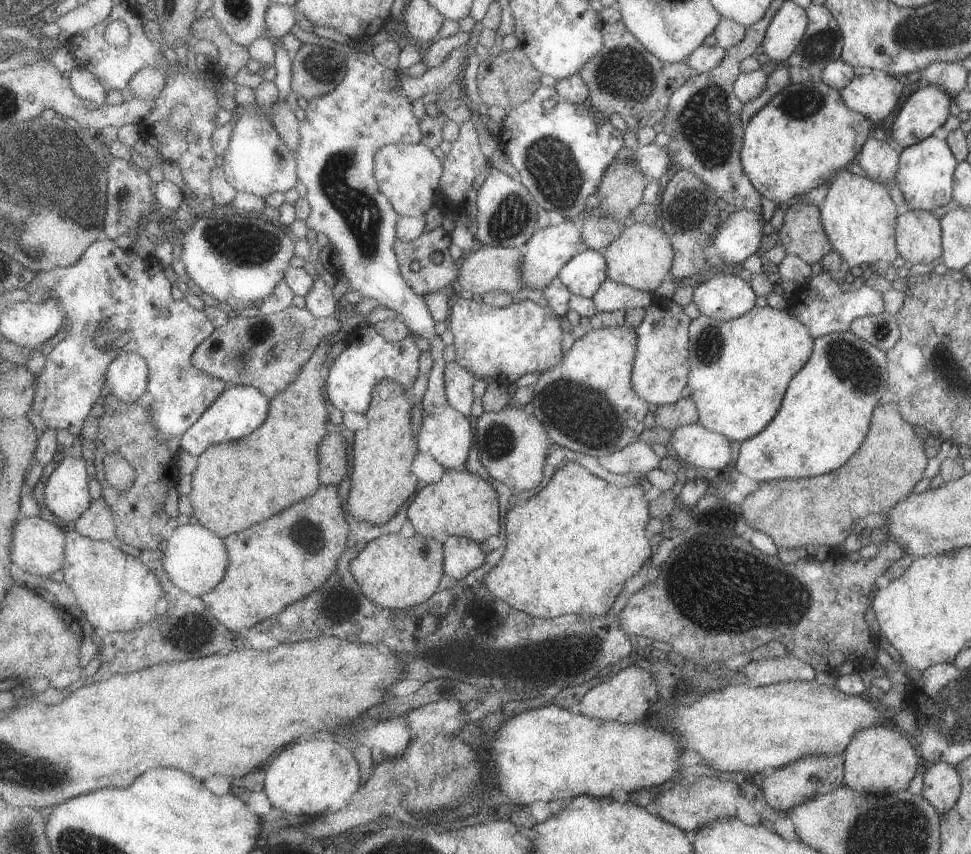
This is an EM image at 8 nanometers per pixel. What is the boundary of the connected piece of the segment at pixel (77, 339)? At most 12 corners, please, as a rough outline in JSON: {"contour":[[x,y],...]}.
{"contour":[[101,237],[27,290],[68,327],[33,411],[81,437],[109,365],[139,353],[158,439],[230,386],[198,369],[217,330],[173,276]]}

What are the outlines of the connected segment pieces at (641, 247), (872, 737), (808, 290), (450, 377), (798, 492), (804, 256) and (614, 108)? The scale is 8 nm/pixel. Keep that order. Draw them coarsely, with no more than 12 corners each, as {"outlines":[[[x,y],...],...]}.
{"outlines":[[[631,219],[602,250],[607,278],[654,291],[671,277],[663,229]],[[885,724],[855,731],[844,785],[905,791],[921,770],[916,747]],[[825,271],[786,296],[814,339],[885,312],[863,284],[843,290]],[[455,360],[445,371],[449,402],[465,416],[475,404],[475,376]],[[877,404],[823,476],[763,481],[739,504],[779,548],[834,551],[922,479],[923,435]],[[811,203],[783,210],[778,239],[809,266],[832,250]],[[620,12],[597,13],[603,47],[581,69],[589,104],[635,132],[665,116],[693,74],[655,58]]]}

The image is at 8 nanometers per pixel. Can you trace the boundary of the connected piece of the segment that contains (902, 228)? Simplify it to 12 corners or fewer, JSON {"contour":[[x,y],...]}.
{"contour":[[899,211],[895,246],[907,266],[939,258],[940,220]]}

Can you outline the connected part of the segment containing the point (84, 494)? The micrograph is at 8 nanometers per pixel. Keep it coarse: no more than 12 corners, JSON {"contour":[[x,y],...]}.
{"contour":[[66,451],[40,488],[72,526],[92,507],[89,470]]}

